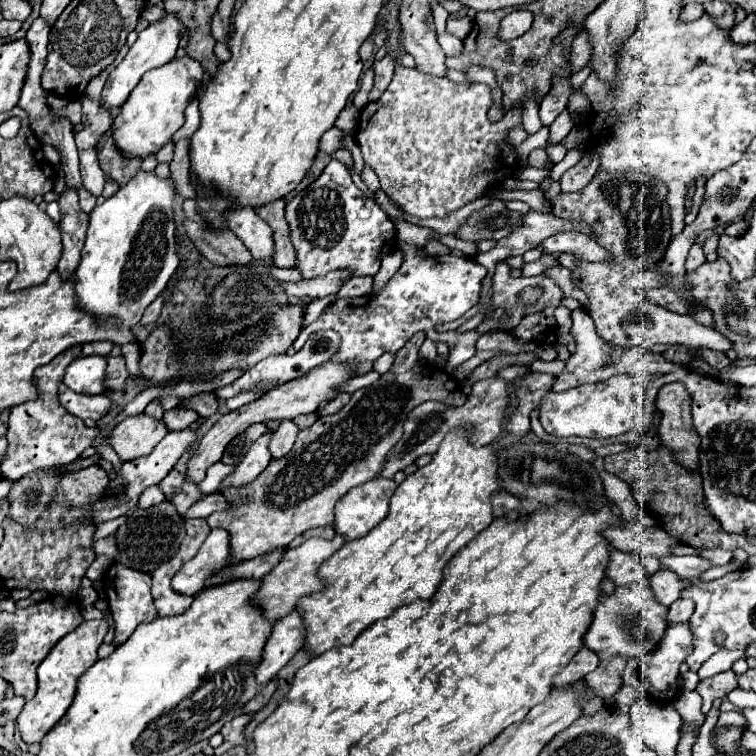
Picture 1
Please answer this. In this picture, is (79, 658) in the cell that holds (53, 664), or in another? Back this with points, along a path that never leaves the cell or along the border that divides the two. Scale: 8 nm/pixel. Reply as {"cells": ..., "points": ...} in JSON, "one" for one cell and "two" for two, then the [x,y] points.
{"cells":"one","points":[[52,668]]}

